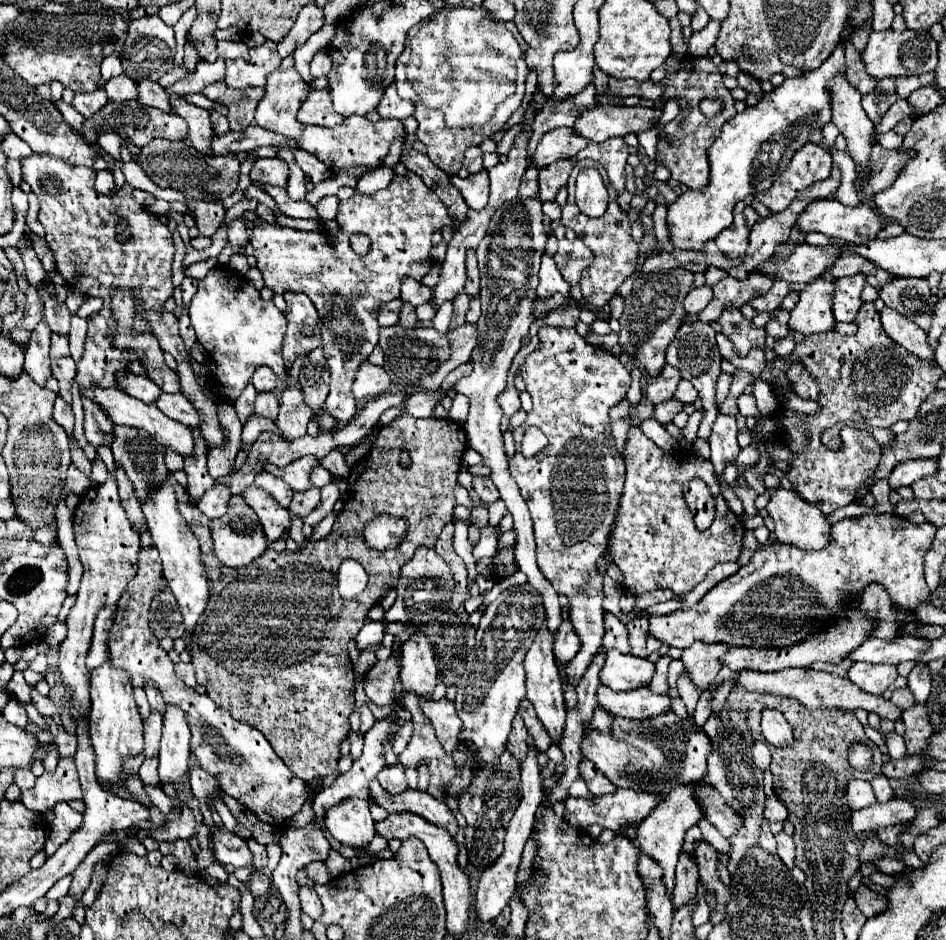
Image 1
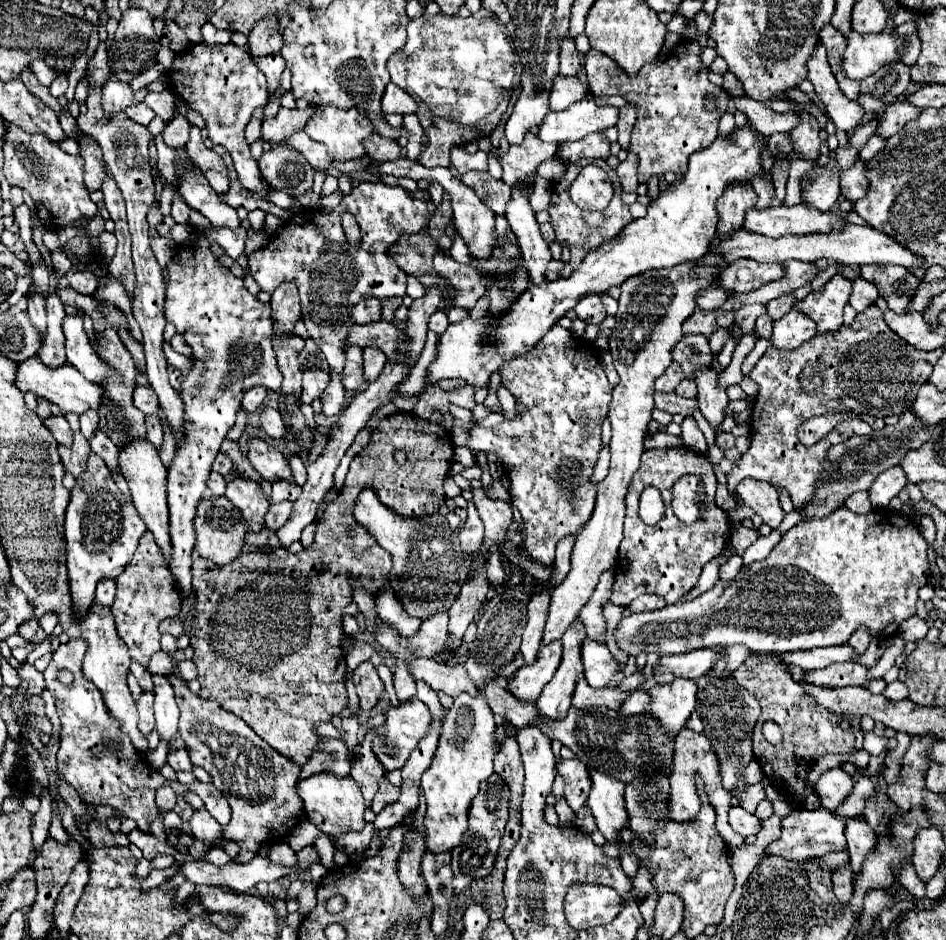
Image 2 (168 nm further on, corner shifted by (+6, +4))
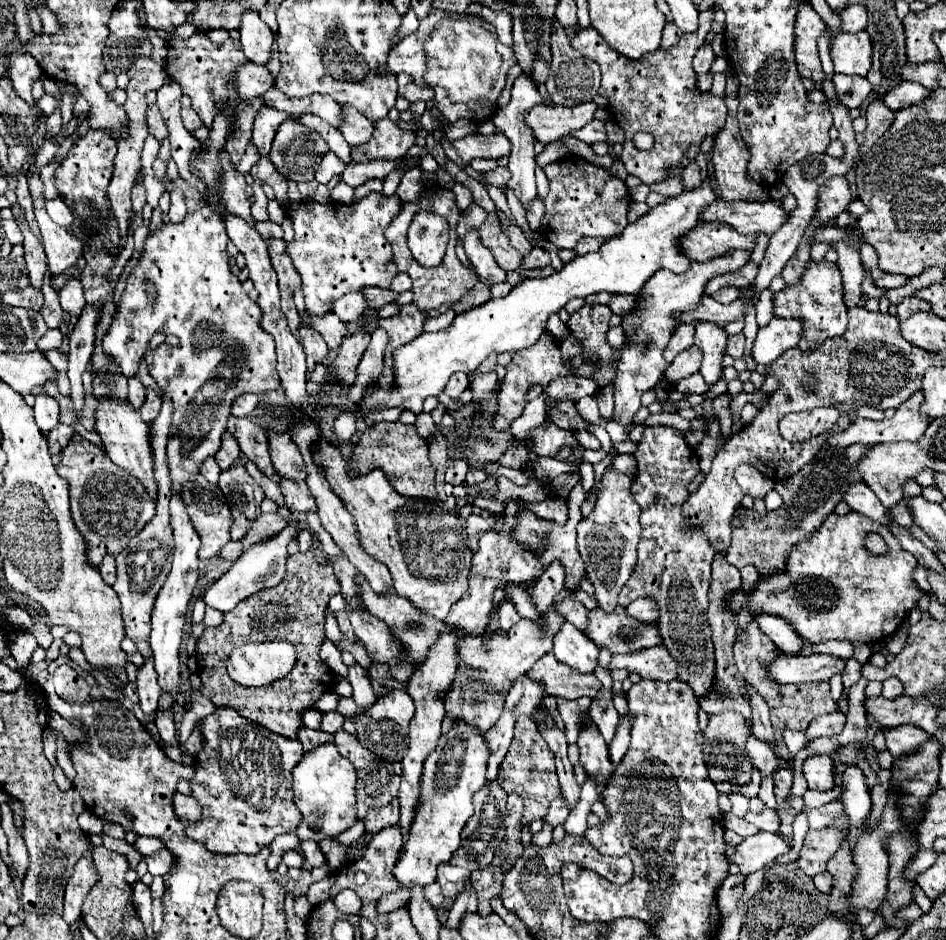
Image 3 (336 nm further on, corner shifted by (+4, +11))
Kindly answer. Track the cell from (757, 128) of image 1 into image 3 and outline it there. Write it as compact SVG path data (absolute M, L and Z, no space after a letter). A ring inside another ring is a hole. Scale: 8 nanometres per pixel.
M702 182L694 190L686 190L678 198L668 198L666 204L654 206L646 216L638 222L626 226L618 236L612 236L598 252L576 256L568 262L560 272L548 278L528 278L522 280L512 292L504 298L492 298L486 304L472 308L468 312L456 314L452 324L438 332L424 332L416 340L398 348L394 356L394 380L392 390L384 390L378 386L378 378L374 378L362 394L358 408L362 414L376 410L394 410L394 414L382 416L382 420L394 422L400 412L410 410L414 414L422 412L422 402L428 396L438 396L448 378L454 372L472 374L480 362L492 352L508 352L508 350L524 350L536 344L536 340L546 330L546 320L552 312L564 308L564 304L572 298L586 298L596 292L610 292L610 294L638 294L646 280L666 268L674 274L686 272L690 260L678 252L678 236L690 232L690 228L698 226L700 210L716 200L710 182Z

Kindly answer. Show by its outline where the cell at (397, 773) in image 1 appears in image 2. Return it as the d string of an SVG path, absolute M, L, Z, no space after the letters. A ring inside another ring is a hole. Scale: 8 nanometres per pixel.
M384 775L382 779L380 779L380 789L378 789L378 793L374 795L374 801L372 801L372 811L374 813L378 813L378 811L382 811L388 803L394 803L396 799L398 799L398 795L400 795L400 787L396 787L396 785L392 785L390 781L388 781L388 777Z

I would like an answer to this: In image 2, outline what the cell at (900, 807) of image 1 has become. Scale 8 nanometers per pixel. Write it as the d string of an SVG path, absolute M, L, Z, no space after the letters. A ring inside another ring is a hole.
M816 809L816 811L792 811L782 819L782 835L774 843L766 847L766 853L770 855L780 855L790 861L806 861L810 857L820 857L830 851L846 851L848 843L844 837L846 825L854 817L842 817L826 809Z

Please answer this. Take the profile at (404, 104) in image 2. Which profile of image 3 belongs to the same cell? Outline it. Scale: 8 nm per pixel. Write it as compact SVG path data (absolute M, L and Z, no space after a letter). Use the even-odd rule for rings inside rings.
M400 72L396 78L398 78L398 94L404 96L406 100L410 100L410 102L416 102L416 100L428 102L428 100L434 98L434 90L428 88L428 86L418 84L412 76Z

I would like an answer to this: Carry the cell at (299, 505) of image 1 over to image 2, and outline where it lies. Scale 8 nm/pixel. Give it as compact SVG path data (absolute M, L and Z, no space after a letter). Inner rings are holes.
M282 501L282 503L270 505L270 509L266 513L266 525L272 529L280 529L292 515L292 505L294 505L292 501Z

